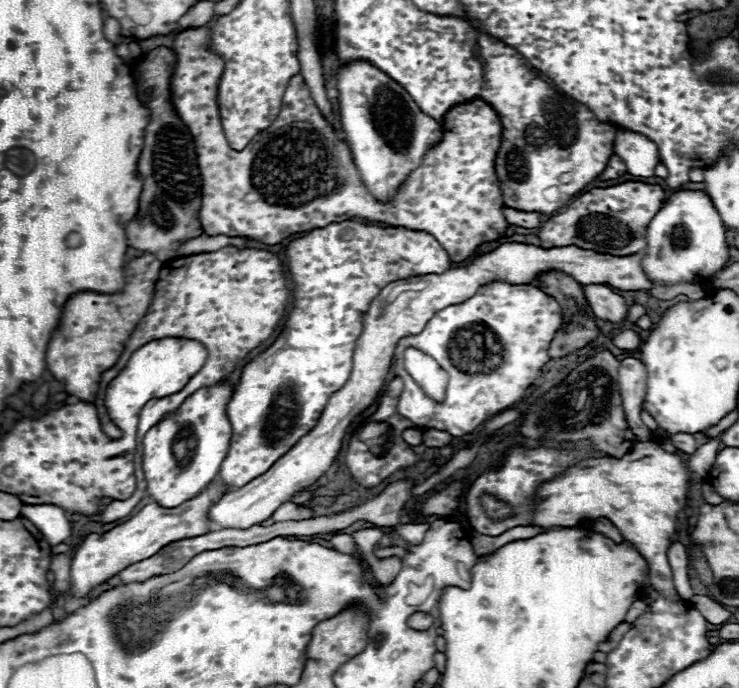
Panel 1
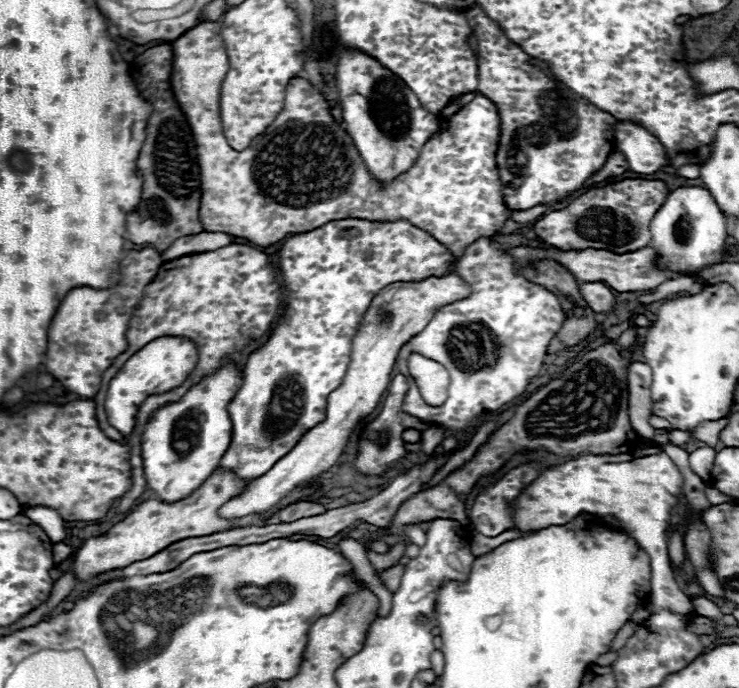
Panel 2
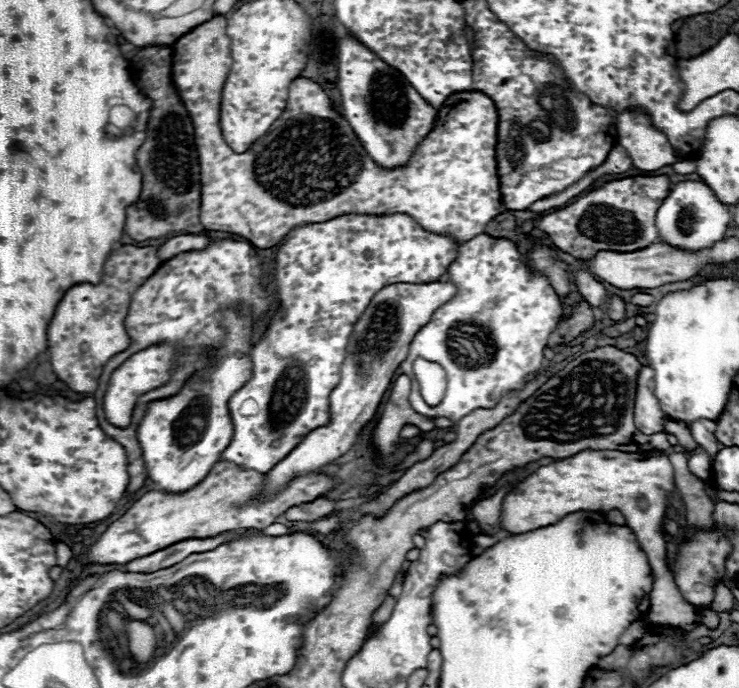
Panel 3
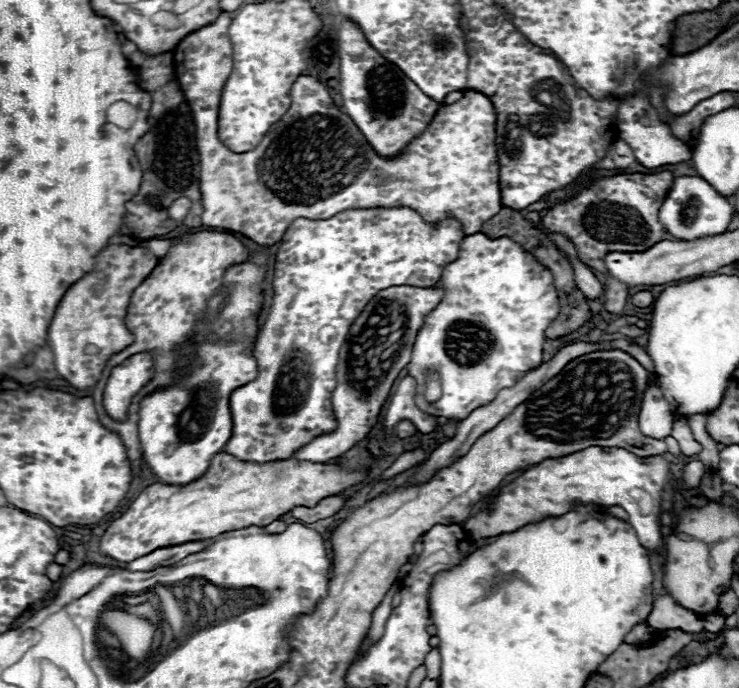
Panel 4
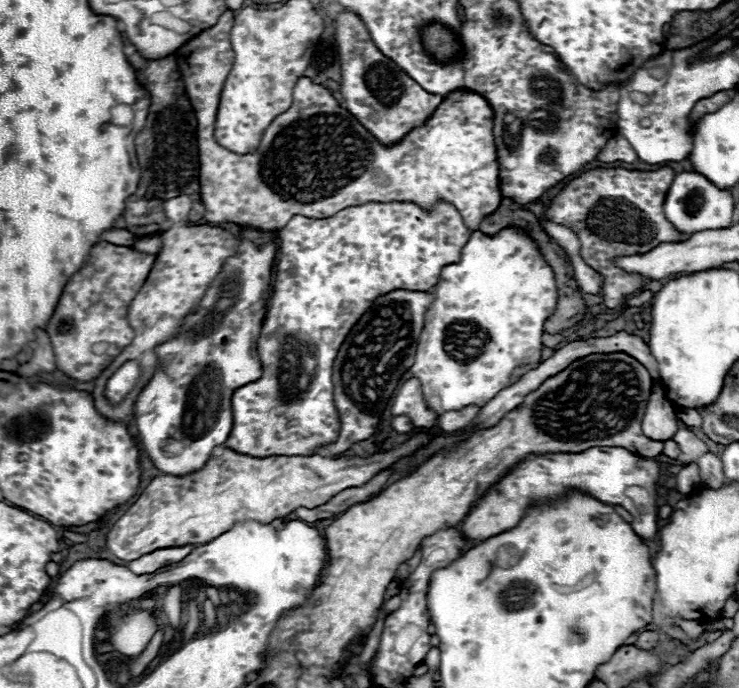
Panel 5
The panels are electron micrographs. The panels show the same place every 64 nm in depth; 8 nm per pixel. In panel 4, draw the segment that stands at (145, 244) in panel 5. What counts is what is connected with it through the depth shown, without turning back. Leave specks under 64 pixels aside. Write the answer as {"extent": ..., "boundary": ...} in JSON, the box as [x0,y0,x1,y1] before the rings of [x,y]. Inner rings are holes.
{"extent":[140,240,172,258],"boundary":[[[150,240],[148,244],[140,244],[140,246],[146,246],[148,250],[152,250],[152,254],[154,254],[154,256],[164,258],[164,256],[168,254],[168,250],[170,250],[172,242],[170,242],[170,240]]]}

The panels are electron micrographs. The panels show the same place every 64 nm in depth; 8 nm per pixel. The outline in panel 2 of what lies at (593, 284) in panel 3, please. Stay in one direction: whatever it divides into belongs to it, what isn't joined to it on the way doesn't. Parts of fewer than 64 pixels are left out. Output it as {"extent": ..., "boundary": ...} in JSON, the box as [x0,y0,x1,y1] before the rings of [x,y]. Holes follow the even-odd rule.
{"extent":[580,282,618,314],"boundary":[[[582,282],[580,292],[582,292],[584,300],[588,302],[588,306],[598,314],[610,314],[618,306],[610,288],[602,282]]]}

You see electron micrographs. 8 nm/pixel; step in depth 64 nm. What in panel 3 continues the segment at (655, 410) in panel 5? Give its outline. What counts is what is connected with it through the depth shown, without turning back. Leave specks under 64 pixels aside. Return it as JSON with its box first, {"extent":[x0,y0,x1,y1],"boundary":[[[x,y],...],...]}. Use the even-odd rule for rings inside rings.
{"extent":[634,366,666,434],"boundary":[[[642,366],[636,380],[636,402],[634,402],[634,424],[642,434],[662,432],[662,420],[666,420],[660,404],[654,396],[654,370]]]}

